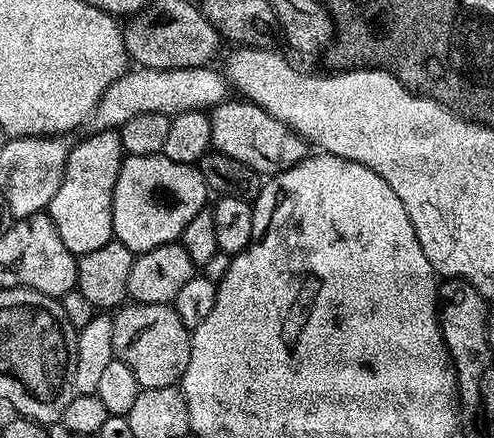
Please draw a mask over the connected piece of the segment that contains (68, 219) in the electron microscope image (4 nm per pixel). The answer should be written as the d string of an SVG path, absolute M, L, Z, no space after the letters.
M100 128L95 132L97 134L82 139L77 146L75 144L69 149L61 187L54 193L54 198L46 209L54 228L58 228L58 236L62 236L62 244L66 244L66 248L70 248L70 252L77 256L94 252L94 248L102 248L102 244L113 241L114 184L126 157L120 143L120 135L115 129Z

